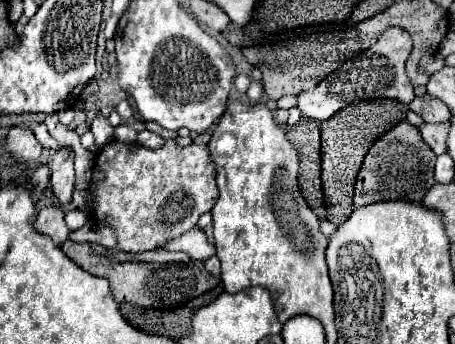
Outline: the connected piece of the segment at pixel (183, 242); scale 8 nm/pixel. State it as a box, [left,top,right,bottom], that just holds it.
[164,226,216,262]

